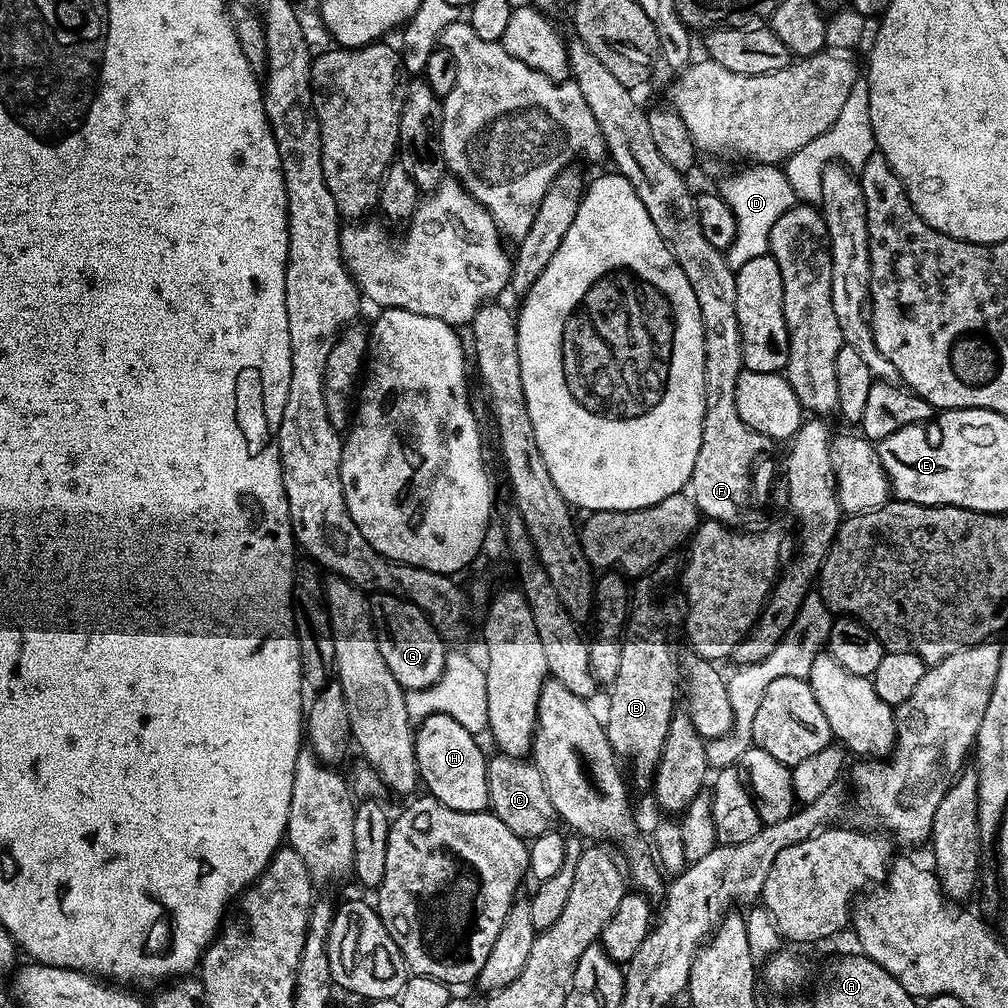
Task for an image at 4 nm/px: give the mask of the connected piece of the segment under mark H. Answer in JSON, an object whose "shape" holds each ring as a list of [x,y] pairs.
{"shape":[[[434,714],[419,721],[414,732],[414,743],[416,746],[416,771],[419,779],[426,787],[427,795],[432,796],[438,802],[450,806],[450,810],[459,812],[483,812],[488,808],[488,787],[486,786],[486,770],[488,760],[484,752],[480,749],[479,739],[472,735],[470,730],[454,718],[447,717],[446,714]]]}

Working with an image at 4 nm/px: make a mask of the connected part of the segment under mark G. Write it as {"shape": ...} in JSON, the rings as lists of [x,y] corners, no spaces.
{"shape":[[[391,592],[375,593],[371,600],[372,629],[390,674],[394,674],[401,688],[409,692],[434,686],[444,672],[446,644],[428,615],[418,605],[411,604],[403,596],[393,596]]]}

